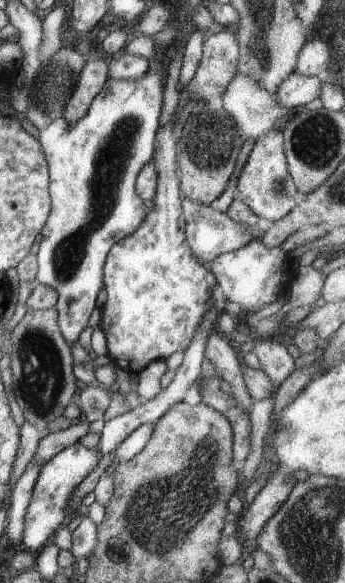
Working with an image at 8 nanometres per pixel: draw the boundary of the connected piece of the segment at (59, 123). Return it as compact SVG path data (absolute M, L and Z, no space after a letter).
M156 68L134 80L109 78L92 100L83 119L70 126L62 116L56 116L38 138L49 166L51 211L41 230L43 239L37 254L39 267L35 280L37 284L43 283L57 292L55 309L58 311L58 324L70 346L78 341L80 333L87 327L92 310L96 308L96 297L104 286L103 268L109 250L131 235L147 215L143 200L136 192L135 182L141 168L152 162L156 150L156 135L161 127L164 78L167 75Z

